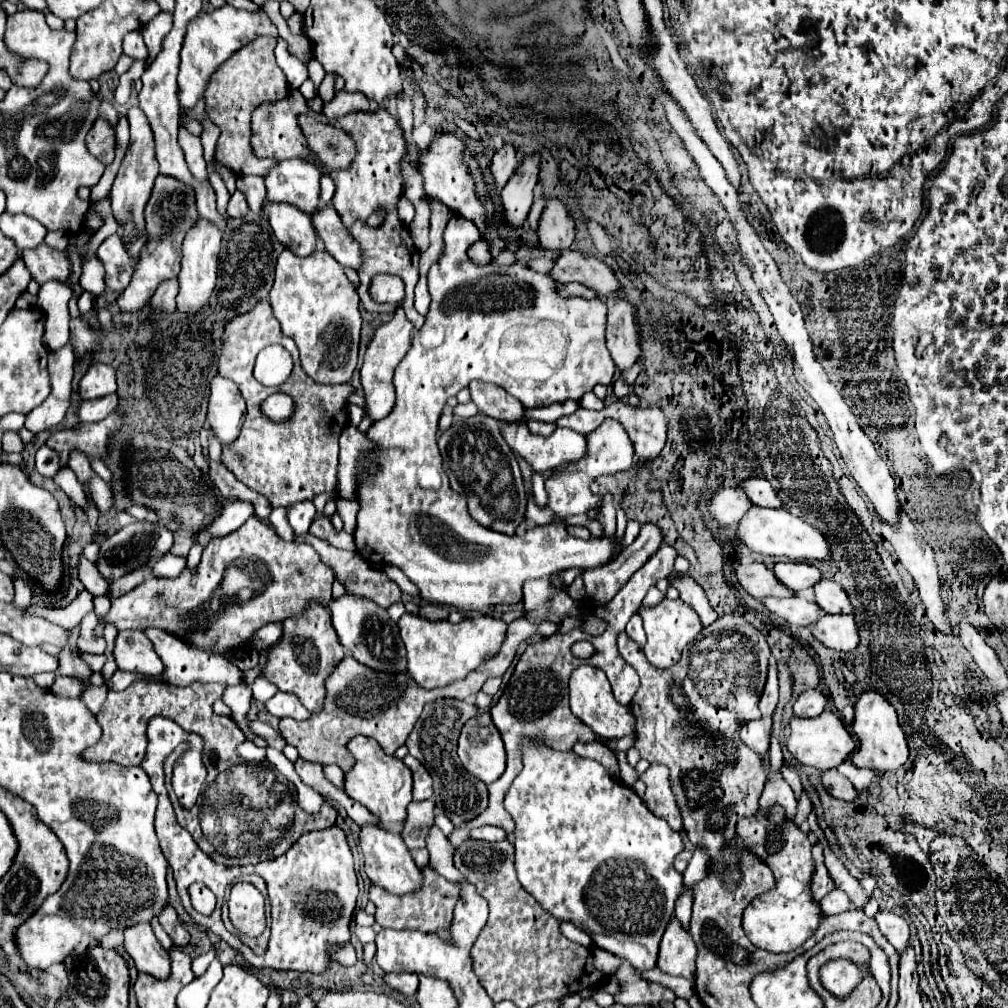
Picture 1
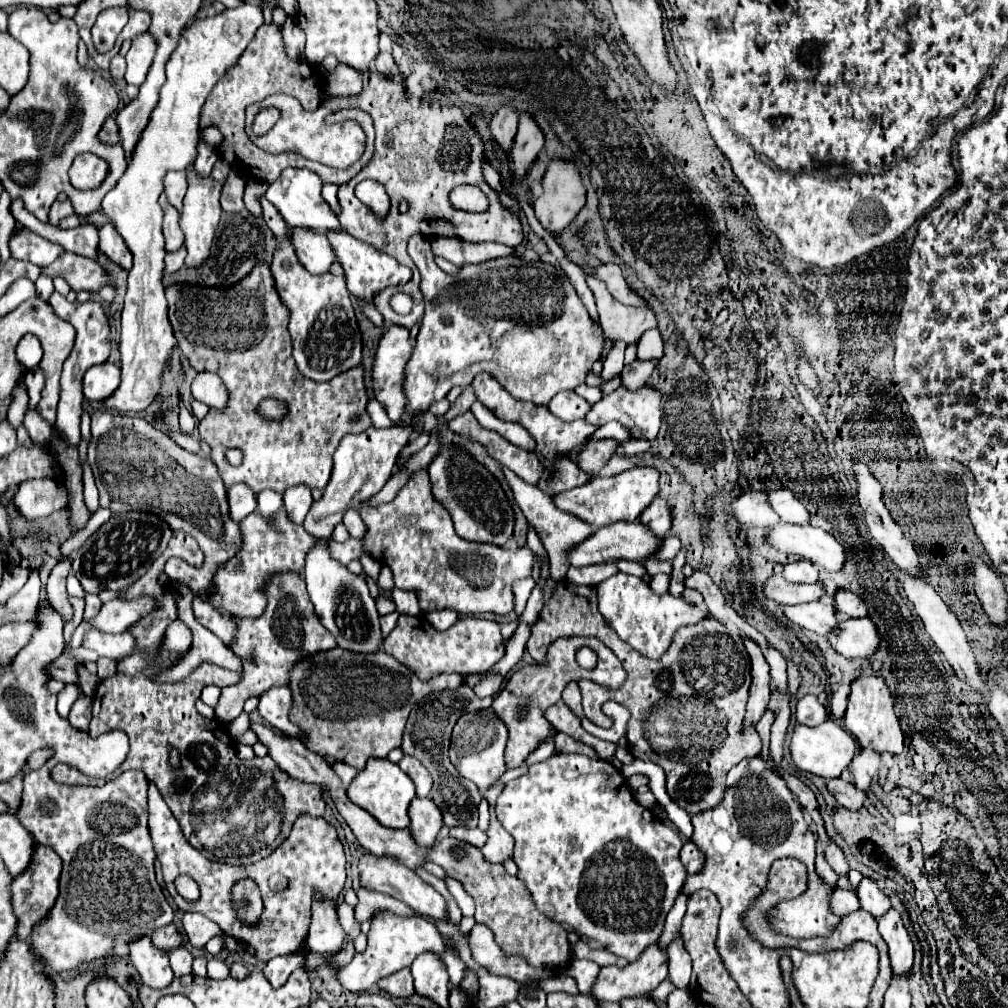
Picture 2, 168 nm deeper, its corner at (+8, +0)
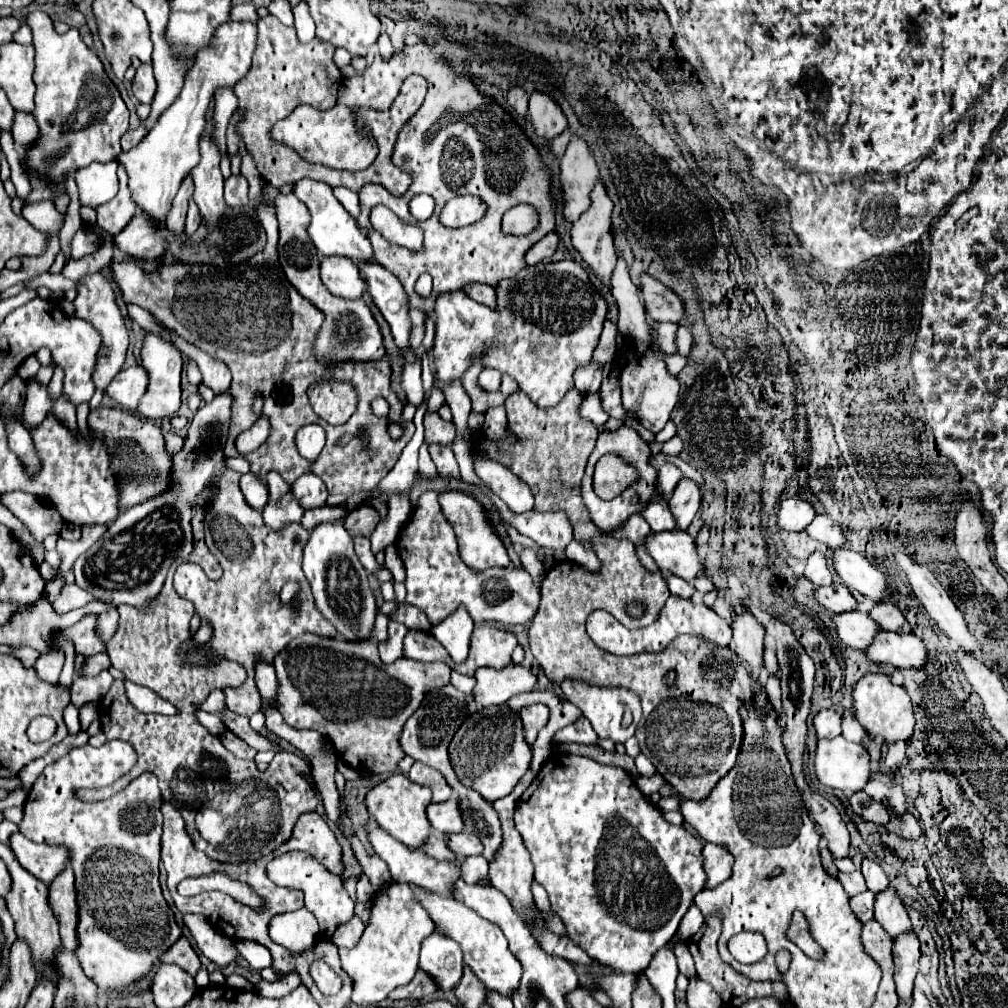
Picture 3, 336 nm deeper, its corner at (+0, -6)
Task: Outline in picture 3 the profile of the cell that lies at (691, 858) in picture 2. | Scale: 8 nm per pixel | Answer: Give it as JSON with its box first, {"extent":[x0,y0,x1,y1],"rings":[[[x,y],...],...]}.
{"extent":[703,843,735,887],"rings":[[[707,843],[703,849],[703,857],[705,857],[703,867],[707,871],[707,887],[717,887],[731,875],[731,867],[735,859],[725,847]]]}

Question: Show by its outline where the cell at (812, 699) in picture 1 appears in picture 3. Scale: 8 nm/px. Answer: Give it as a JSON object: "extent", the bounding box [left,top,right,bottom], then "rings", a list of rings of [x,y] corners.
{"extent":[813,709,841,739],"rings":[[[833,709],[819,711],[815,715],[813,723],[815,723],[815,731],[817,731],[819,739],[833,739],[833,737],[841,735],[841,717]]]}

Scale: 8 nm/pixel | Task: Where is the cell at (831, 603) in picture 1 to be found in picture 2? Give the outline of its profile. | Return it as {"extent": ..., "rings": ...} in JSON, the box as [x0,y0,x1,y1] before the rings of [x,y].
{"extent":[833,589,867,617],"rings":[[[845,589],[835,591],[833,607],[835,607],[835,613],[843,615],[843,617],[865,617],[867,615],[867,609],[859,601],[859,597],[853,595],[851,591],[845,591]]]}

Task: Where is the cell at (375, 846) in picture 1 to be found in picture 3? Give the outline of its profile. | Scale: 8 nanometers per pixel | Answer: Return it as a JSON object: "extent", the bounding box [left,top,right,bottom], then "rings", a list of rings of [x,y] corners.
{"extent":[415,887,523,999],"rings":[[[415,887],[415,897],[423,903],[423,907],[427,907],[427,913],[435,921],[437,929],[451,935],[461,945],[465,965],[469,965],[473,969],[473,973],[479,979],[483,979],[487,989],[497,991],[503,997],[511,999],[513,993],[519,989],[523,967],[521,967],[519,959],[509,951],[507,939],[503,937],[501,929],[497,925],[489,923],[487,919],[479,917],[465,903],[455,903],[455,899],[447,899],[445,895],[427,895],[427,891],[419,891],[419,887]]]}

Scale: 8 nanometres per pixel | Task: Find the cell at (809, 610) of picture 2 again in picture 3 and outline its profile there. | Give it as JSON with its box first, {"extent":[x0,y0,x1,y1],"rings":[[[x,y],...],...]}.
{"extent":[833,611,881,649],"rings":[[[861,611],[841,613],[841,615],[835,615],[833,619],[837,625],[839,639],[845,645],[855,647],[855,649],[867,649],[873,643],[875,635],[881,631],[879,623]]]}

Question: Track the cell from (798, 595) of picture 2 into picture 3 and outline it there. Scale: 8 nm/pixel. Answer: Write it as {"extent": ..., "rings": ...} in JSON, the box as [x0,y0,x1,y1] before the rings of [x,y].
{"extent":[815,583,857,613],"rings":[[[841,583],[831,585],[831,587],[819,587],[815,591],[815,597],[825,609],[829,609],[833,613],[845,613],[845,611],[853,611],[857,607],[855,597]]]}

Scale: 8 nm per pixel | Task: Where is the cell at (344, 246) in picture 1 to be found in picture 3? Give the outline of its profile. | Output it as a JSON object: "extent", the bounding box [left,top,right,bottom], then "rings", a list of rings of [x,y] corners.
{"extent":[359,263,411,349],"rings":[[[359,263],[367,289],[373,297],[373,303],[379,307],[383,317],[387,319],[395,343],[399,349],[409,349],[411,337],[411,319],[409,319],[409,299],[395,275],[381,267],[379,263]]]}

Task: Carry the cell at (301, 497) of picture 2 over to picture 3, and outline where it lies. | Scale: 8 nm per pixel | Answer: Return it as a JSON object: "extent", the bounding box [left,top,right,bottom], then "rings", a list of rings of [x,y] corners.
{"extent":[291,473,329,509],"rings":[[[313,473],[299,477],[291,485],[291,489],[293,489],[293,495],[299,499],[303,509],[313,509],[313,507],[325,505],[327,495],[329,495],[325,483],[317,475],[313,475]]]}

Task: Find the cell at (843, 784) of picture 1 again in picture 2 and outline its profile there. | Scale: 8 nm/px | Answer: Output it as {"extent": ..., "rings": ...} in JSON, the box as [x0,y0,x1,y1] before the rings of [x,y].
{"extent":[827,777,867,811],"rings":[[[837,777],[837,779],[829,779],[827,781],[827,791],[845,807],[845,809],[851,809],[851,811],[857,811],[859,807],[863,807],[867,795],[865,791],[857,789],[853,783]]]}

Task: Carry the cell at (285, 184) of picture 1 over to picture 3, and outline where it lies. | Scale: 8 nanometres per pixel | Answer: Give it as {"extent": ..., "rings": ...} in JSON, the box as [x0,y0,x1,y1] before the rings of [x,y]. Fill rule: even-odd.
{"extent":[295,179,373,263],"rings":[[[301,179],[295,183],[295,195],[299,195],[299,199],[307,205],[307,209],[311,211],[311,225],[309,225],[309,235],[319,251],[321,257],[349,257],[353,261],[359,263],[371,263],[373,259],[373,247],[369,243],[369,237],[359,229],[357,221],[343,209],[343,205],[335,199],[331,187],[327,187],[325,183],[313,181],[313,179]],[[347,247],[357,247],[359,253],[325,253],[325,251],[333,251],[333,249],[347,249]]]}

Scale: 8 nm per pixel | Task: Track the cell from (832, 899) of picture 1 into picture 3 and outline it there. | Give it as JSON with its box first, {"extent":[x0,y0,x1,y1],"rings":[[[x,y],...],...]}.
{"extent":[851,891,875,923],"rings":[[[865,891],[851,899],[851,909],[861,923],[867,923],[873,919],[873,903],[875,903],[875,895],[871,891]]]}

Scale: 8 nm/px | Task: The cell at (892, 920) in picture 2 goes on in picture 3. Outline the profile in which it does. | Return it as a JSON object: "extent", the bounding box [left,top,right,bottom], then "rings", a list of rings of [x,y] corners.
{"extent":[875,887,911,937],"rings":[[[893,887],[875,895],[875,919],[881,923],[881,927],[891,937],[895,937],[895,935],[899,935],[899,931],[907,931],[907,927],[911,927],[909,915]]]}

